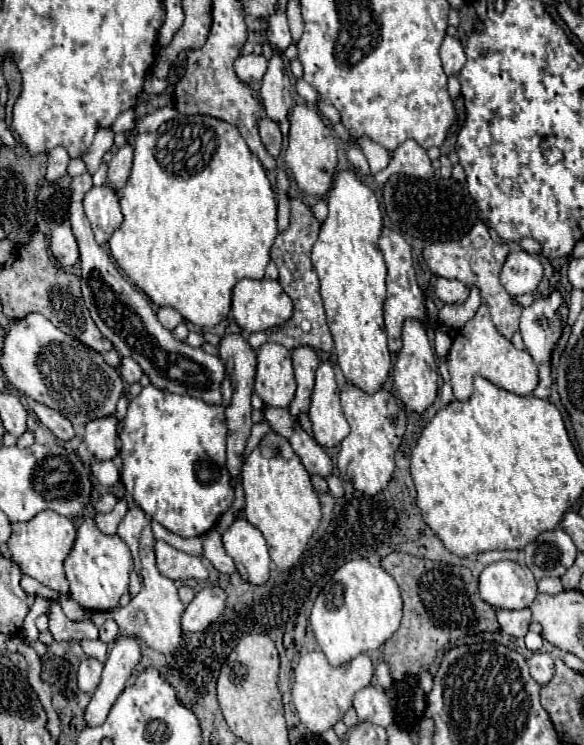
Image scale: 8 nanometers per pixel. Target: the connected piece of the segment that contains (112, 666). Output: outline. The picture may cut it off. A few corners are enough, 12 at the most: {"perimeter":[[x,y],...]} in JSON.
{"perimeter":[[121,636],[85,708],[87,726],[105,722],[127,686],[141,648]]}

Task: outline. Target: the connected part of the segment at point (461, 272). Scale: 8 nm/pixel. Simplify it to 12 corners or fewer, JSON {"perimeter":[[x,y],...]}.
{"perimeter":[[477,222],[423,250],[429,270],[477,286],[495,328],[511,338],[521,306],[499,282],[509,254]]}

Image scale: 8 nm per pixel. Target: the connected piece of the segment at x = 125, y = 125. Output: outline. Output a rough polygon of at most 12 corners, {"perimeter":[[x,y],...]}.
{"perimeter":[[135,108],[121,112],[111,128],[119,134],[135,128]]}

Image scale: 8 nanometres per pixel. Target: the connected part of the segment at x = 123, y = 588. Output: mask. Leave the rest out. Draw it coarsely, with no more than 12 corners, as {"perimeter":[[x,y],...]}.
{"perimeter":[[91,518],[65,560],[71,596],[113,610],[129,590],[133,558]]}

